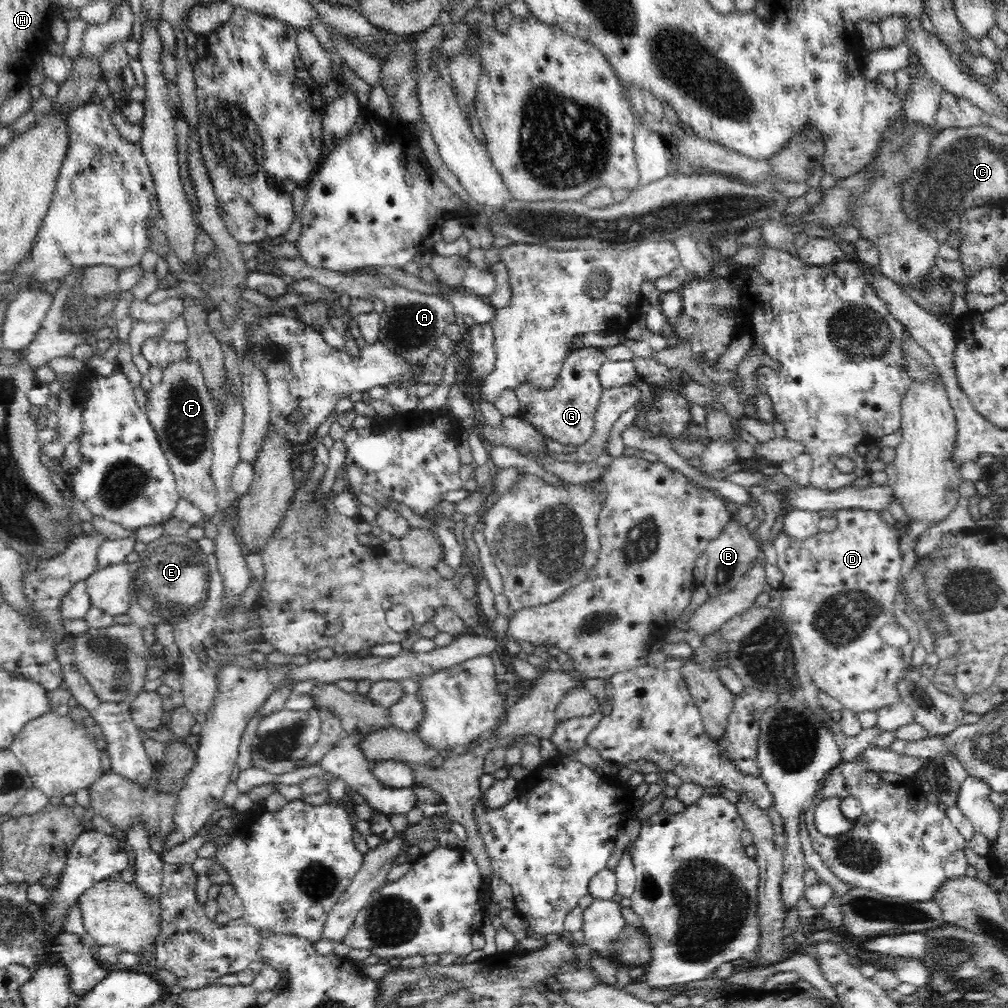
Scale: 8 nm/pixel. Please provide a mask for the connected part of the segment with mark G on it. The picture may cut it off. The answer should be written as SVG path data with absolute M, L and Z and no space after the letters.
M583 347L571 351L564 358L556 386L552 386L550 390L537 391L528 385L522 385L515 390L520 404L517 416L528 420L536 430L548 435L548 438L578 448L592 436L594 430L596 408L604 390L599 378L604 362L607 359L602 349Z

